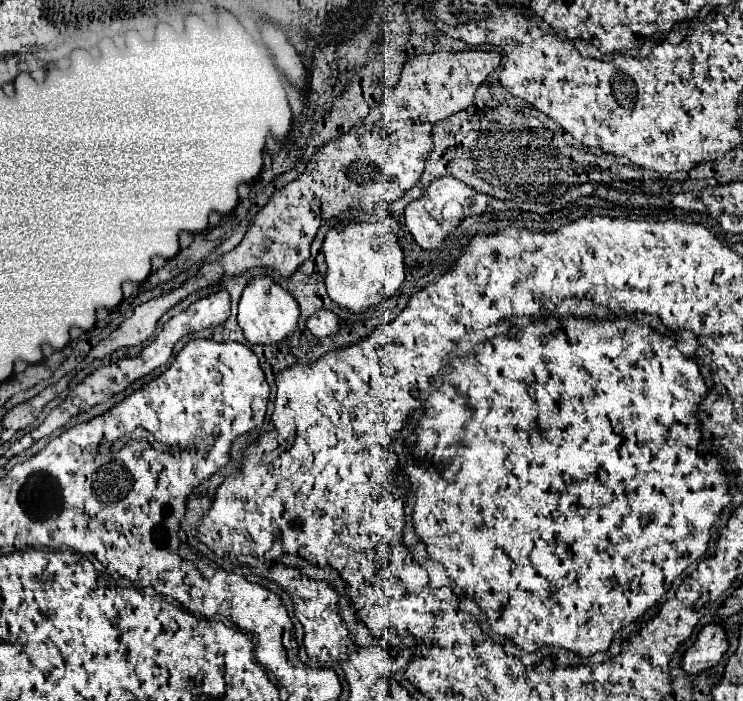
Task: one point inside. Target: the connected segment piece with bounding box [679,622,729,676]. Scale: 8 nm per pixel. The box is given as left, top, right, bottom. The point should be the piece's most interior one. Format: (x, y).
(711, 643)

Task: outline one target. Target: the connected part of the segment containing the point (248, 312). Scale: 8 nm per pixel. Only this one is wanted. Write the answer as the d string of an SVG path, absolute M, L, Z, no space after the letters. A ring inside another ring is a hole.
M269 276L255 278L243 290L243 296L239 300L237 322L249 344L281 344L297 328L299 304L287 290L275 284Z

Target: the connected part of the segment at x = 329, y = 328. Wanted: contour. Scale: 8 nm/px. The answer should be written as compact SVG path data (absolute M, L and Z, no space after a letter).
M319 310L307 320L307 328L311 330L313 336L325 338L325 336L333 336L339 330L339 320L337 320L337 316L333 312Z

